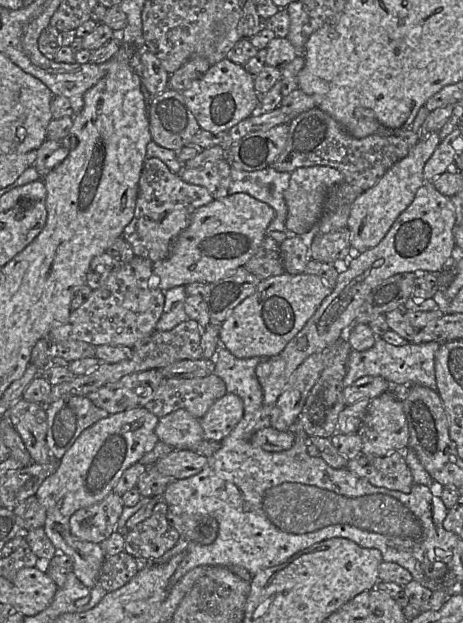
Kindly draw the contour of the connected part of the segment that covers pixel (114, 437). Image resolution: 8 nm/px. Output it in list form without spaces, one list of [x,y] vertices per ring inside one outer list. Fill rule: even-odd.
[[[136,407],[100,419],[83,430],[59,460],[58,468],[47,477],[35,496],[46,509],[43,529],[58,553],[73,559],[73,572],[86,587],[99,582],[101,566],[106,558],[98,543],[82,541],[71,534],[69,520],[73,513],[99,503],[112,491],[122,474],[159,441],[155,428],[159,418],[144,407]]]

